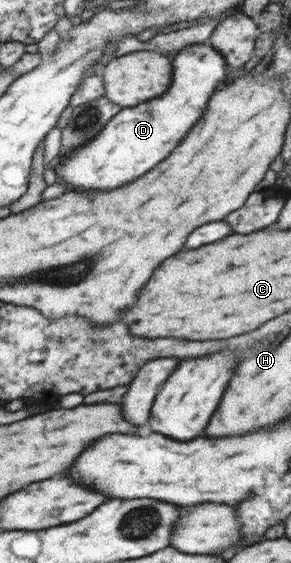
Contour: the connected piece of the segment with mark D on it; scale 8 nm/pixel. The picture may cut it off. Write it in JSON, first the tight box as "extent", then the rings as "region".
{"extent":[53,43,226,192],"region":[[[203,43],[181,48],[170,60],[173,62],[173,77],[170,79],[170,87],[166,89],[167,93],[138,106],[121,108],[105,123],[105,126],[91,142],[76,147],[67,156],[61,153],[60,159],[53,168],[57,181],[65,182],[65,185],[69,185],[69,190],[77,189],[74,192],[93,192],[97,189],[119,187],[119,185],[125,185],[125,183],[133,181],[135,177],[143,175],[151,167],[155,167],[159,161],[163,161],[173,151],[173,147],[177,147],[177,143],[183,139],[183,135],[187,134],[195,121],[199,121],[199,117],[202,117],[207,107],[207,101],[211,99],[211,94],[215,93],[217,87],[223,85],[226,61],[213,46]]]}

